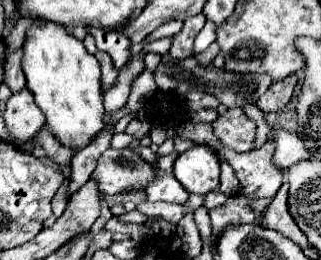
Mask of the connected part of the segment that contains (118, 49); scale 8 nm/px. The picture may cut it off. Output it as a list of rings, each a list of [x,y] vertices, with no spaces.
[[[91,27],[91,33],[97,41],[97,49],[107,51],[115,61],[115,69],[119,71],[131,57],[131,41],[121,31],[105,31]]]

